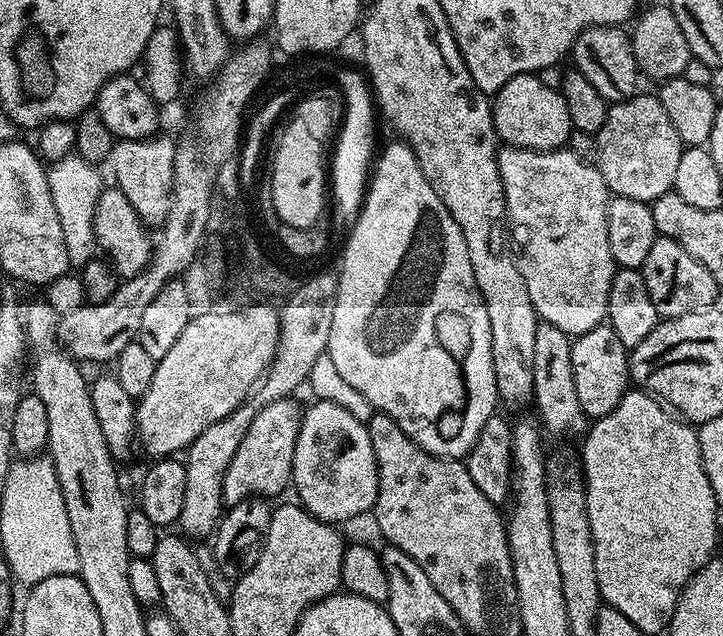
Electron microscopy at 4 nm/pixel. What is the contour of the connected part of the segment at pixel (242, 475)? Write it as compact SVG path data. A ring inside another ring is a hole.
M295 399L270 402L258 414L254 414L254 422L250 422L250 430L246 430L246 438L230 461L226 470L226 478L222 486L222 498L225 505L231 506L253 498L273 498L289 491L294 466L294 450L300 433L302 408L295 404Z

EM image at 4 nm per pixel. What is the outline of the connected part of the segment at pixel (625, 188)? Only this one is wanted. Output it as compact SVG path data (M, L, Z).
M637 94L629 100L613 103L608 109L606 122L603 123L602 130L596 134L596 137L599 142L596 164L611 195L651 203L673 189L675 171L678 170L684 145L678 138L678 132L671 125L666 110L662 109L659 97Z

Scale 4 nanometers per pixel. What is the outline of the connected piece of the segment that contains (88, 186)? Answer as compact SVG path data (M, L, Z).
M77 154L62 158L47 169L50 198L54 198L54 210L58 210L62 238L66 238L68 262L76 270L81 270L98 256L94 238L94 206L98 202L102 187L99 171L101 169L97 165L84 161Z

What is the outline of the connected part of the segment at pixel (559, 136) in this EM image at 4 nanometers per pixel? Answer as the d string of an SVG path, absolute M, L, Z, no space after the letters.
M539 75L510 78L510 82L494 94L491 106L496 135L509 148L555 152L563 149L572 137L574 129L563 91L550 90L550 86L541 82Z

